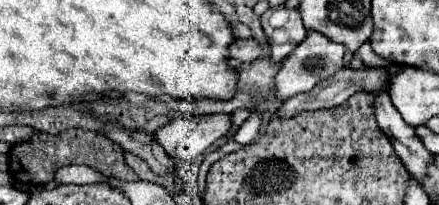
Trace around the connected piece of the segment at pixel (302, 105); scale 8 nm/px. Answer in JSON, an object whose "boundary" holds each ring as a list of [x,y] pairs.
{"boundary":[[[344,68],[340,74],[328,78],[328,82],[320,82],[316,90],[306,94],[296,94],[284,102],[284,106],[276,112],[280,118],[290,118],[302,110],[320,110],[330,106],[340,106],[352,94],[360,90],[386,90],[388,92],[388,72],[382,70],[352,70]]]}

